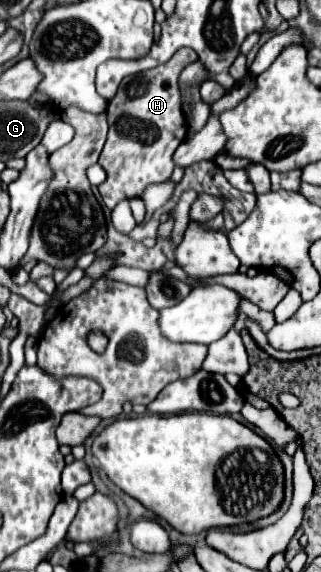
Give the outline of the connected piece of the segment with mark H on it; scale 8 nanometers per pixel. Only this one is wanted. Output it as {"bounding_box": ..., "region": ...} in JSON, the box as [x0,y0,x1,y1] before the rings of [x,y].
{"bounding_box":[98,49,198,209],"region":[[[178,49],[170,61],[150,71],[124,77],[116,97],[108,103],[110,131],[98,159],[108,175],[98,187],[108,209],[114,209],[124,199],[140,197],[150,183],[170,179],[174,169],[172,155],[188,135],[188,121],[180,103],[178,77],[182,69],[194,61],[198,61],[198,55],[192,49]]]}

